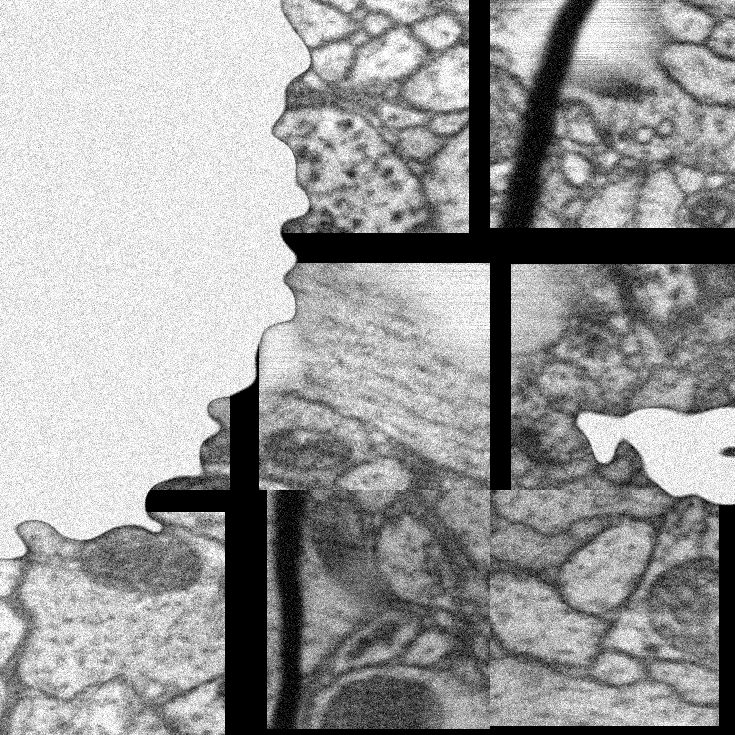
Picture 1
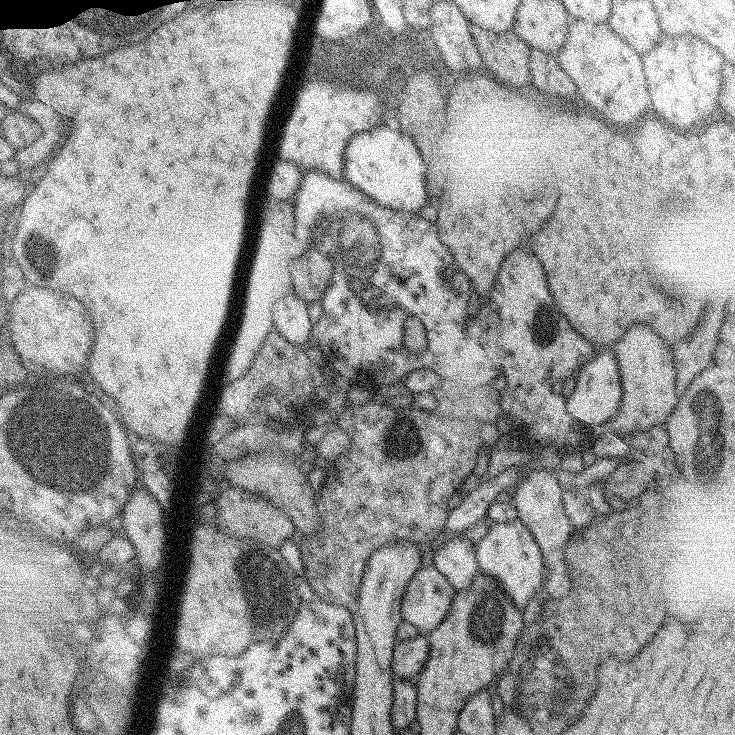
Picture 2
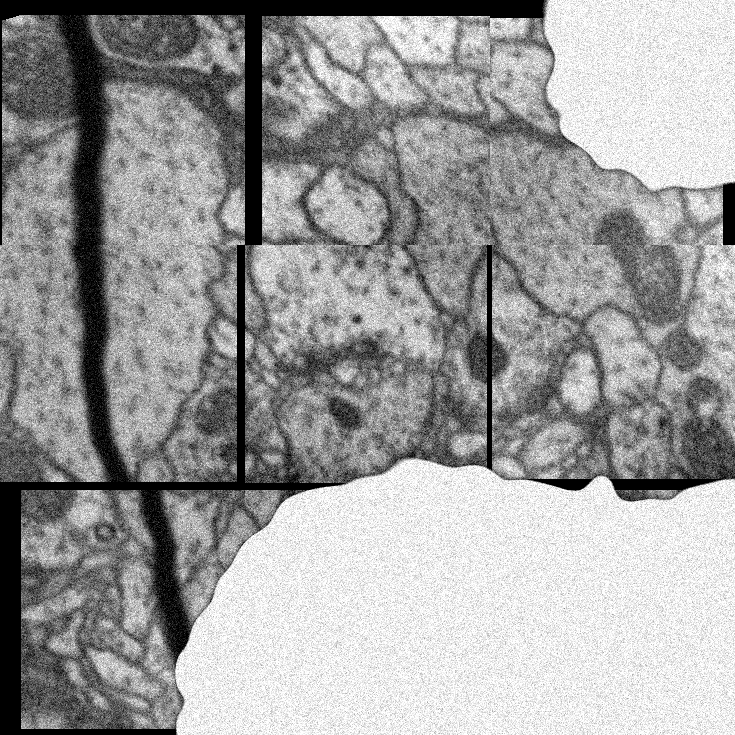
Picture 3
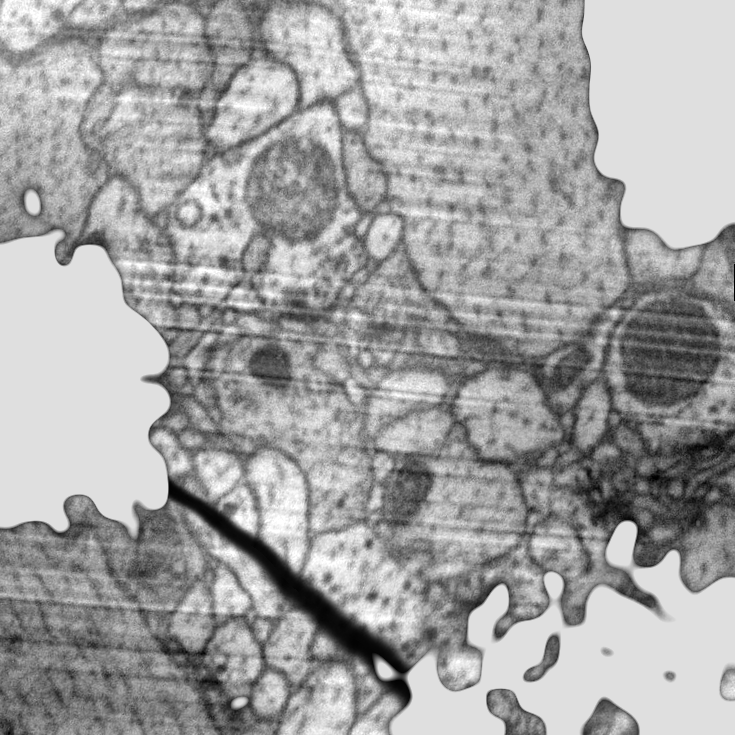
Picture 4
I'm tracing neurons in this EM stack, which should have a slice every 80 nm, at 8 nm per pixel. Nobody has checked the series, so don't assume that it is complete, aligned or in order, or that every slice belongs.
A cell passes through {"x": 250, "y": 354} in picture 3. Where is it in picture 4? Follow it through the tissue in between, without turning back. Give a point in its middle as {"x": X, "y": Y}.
{"x": 383, "y": 234}

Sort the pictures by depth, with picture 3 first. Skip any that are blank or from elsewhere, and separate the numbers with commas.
3, 2, 4, 1

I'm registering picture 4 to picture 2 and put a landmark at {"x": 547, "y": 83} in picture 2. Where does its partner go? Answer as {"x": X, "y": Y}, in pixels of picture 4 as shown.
{"x": 101, "y": 19}

